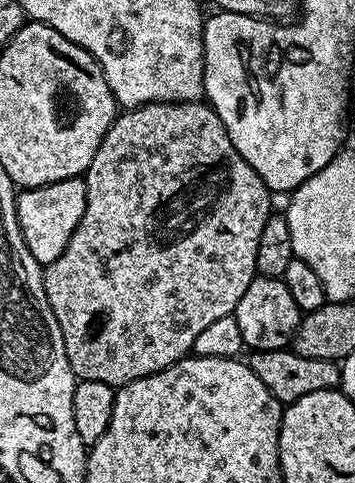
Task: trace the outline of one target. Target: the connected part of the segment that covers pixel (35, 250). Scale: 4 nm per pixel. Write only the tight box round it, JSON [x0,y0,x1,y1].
[16,177,86,265]

